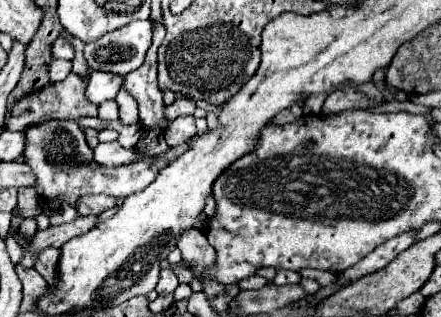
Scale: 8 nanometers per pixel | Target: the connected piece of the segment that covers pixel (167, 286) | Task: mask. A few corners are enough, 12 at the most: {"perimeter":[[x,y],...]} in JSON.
{"perimeter":[[170,267],[160,271],[158,295],[168,295],[178,287],[178,277]]}

